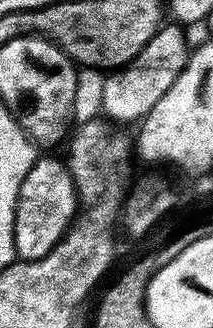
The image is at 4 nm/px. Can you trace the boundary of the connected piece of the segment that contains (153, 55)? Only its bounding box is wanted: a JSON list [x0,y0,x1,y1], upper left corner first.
[101,23,188,125]

